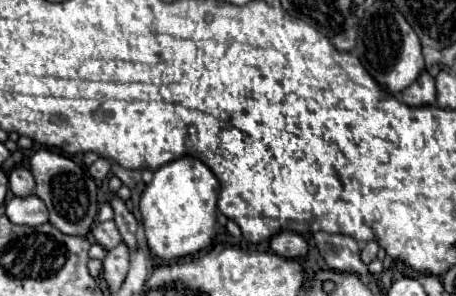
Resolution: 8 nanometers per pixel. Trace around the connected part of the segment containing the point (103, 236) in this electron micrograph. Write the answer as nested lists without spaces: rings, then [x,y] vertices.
[[[103,221],[103,223],[93,225],[91,233],[93,233],[95,241],[97,241],[101,247],[105,247],[107,251],[113,249],[113,247],[117,247],[117,245],[121,243],[121,235],[119,235],[119,231],[117,231],[117,227],[115,227],[113,221]]]

